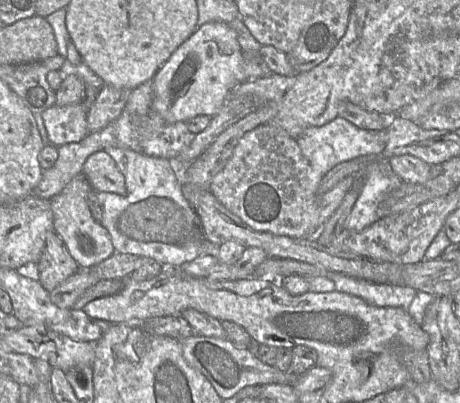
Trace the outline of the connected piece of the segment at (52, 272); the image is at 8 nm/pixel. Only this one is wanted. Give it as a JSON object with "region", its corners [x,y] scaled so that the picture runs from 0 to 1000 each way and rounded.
{"region":[[[117,571],[102,578],[98,613],[78,660],[83,697],[104,725],[174,670],[139,598]]]}

